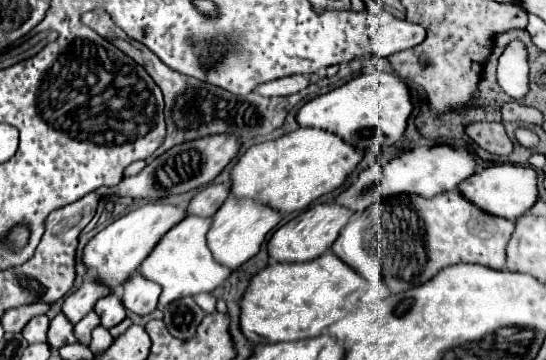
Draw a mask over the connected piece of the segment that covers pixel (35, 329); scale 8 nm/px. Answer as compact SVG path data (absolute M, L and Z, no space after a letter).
M37 316L37 318L33 318L33 320L25 326L23 338L25 338L29 344L43 342L43 340L47 340L47 328L49 328L49 318L47 318L47 316Z

